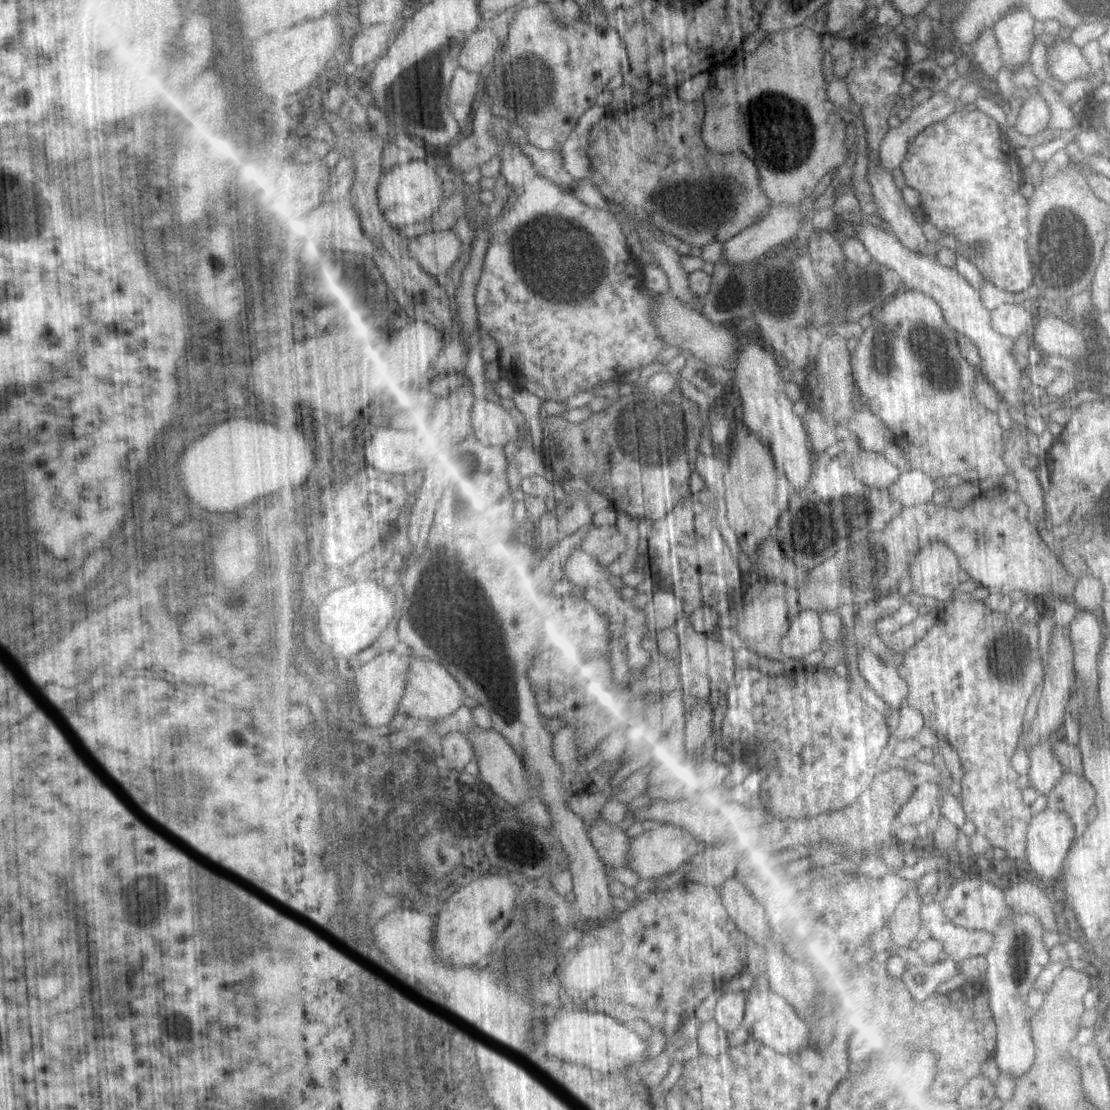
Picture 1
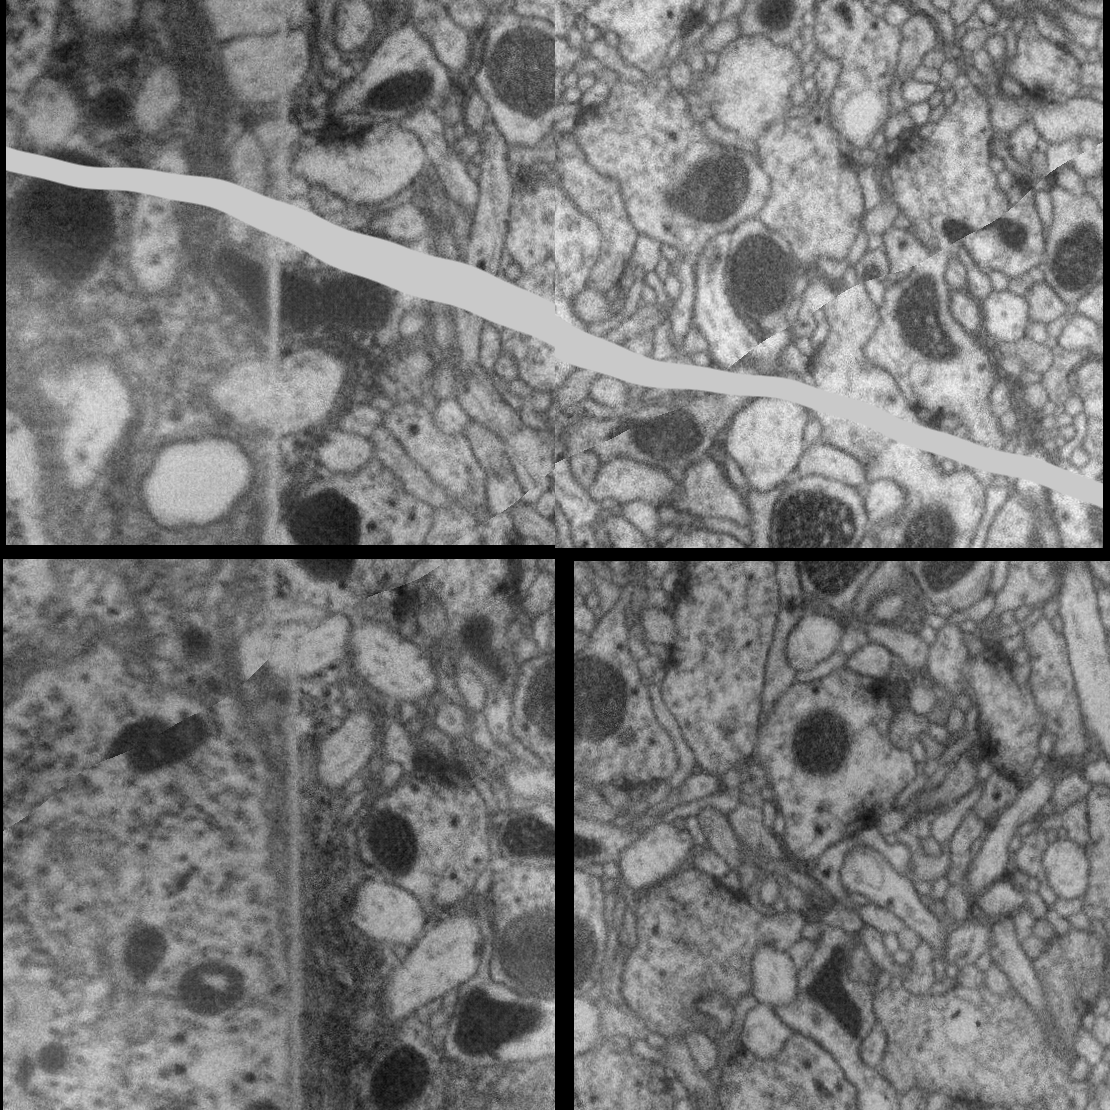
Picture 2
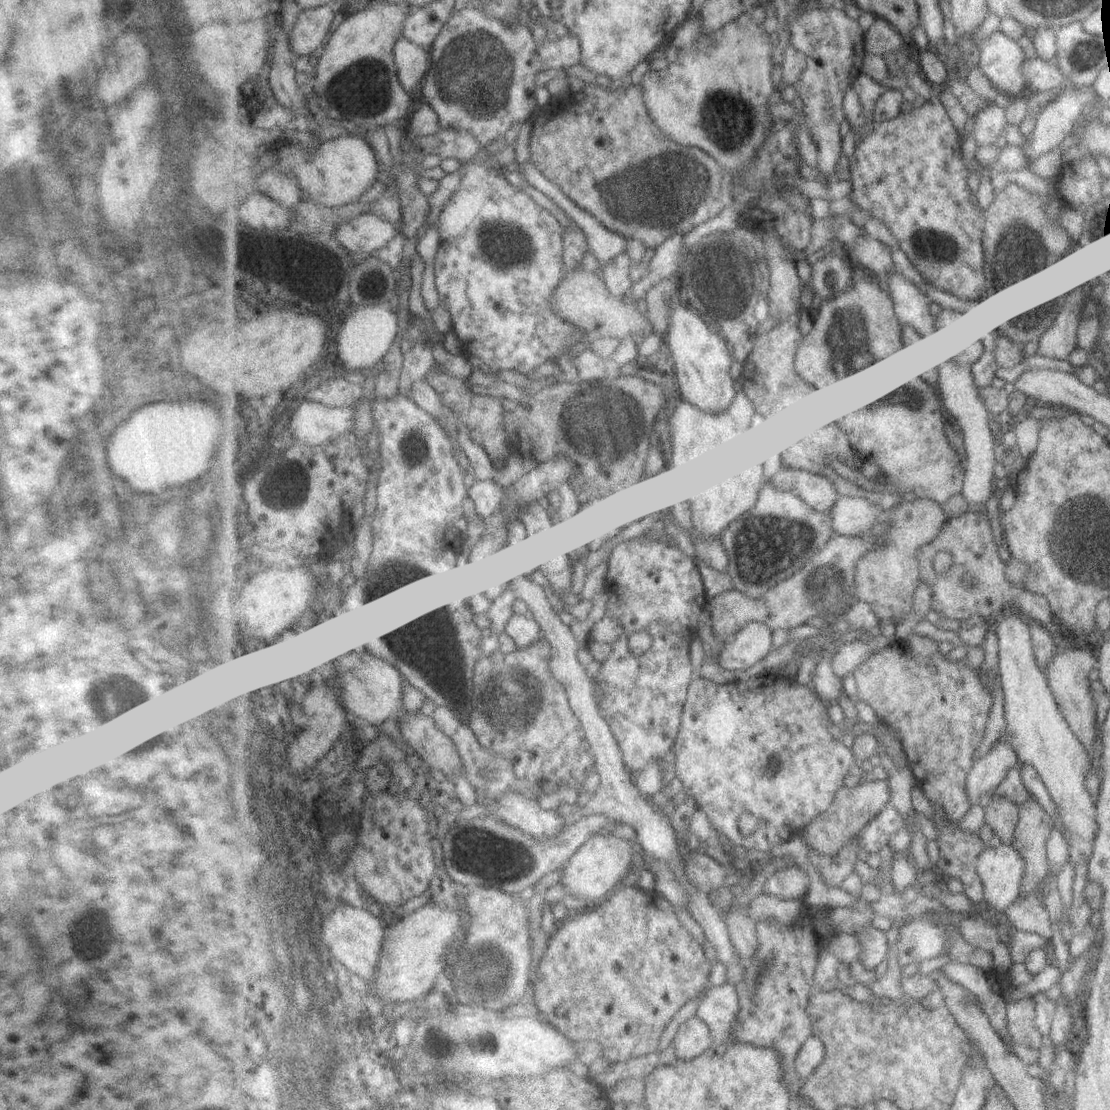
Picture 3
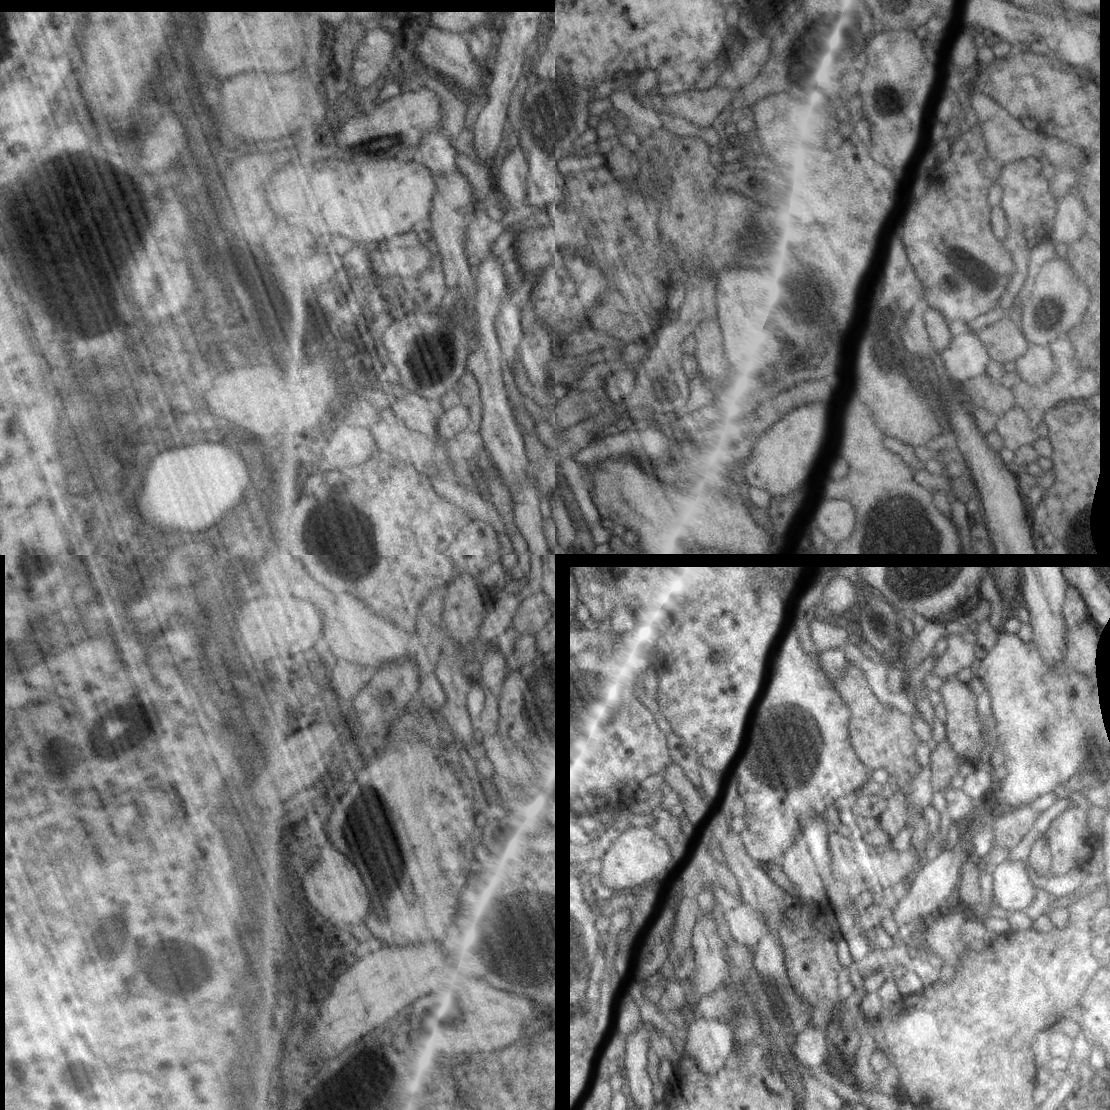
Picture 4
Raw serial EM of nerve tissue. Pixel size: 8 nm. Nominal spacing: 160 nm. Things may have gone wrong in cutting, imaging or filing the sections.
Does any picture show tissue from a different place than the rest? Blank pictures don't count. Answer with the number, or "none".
none

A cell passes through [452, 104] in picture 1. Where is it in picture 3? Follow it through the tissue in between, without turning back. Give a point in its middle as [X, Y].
[412, 60]

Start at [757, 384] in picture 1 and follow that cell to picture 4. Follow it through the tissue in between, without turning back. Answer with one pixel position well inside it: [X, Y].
[746, 293]

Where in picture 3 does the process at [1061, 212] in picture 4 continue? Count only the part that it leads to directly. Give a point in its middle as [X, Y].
[1060, 119]

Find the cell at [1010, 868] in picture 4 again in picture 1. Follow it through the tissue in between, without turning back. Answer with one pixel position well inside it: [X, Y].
[1052, 834]

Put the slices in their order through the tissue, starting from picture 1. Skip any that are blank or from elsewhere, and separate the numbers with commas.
1, 3, 2, 4

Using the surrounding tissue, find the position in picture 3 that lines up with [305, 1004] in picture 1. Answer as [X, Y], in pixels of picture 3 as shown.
[247, 1032]

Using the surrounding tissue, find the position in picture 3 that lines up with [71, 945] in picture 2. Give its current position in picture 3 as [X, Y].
[16, 943]

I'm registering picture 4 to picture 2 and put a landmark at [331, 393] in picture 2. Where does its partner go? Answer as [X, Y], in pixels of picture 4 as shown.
[352, 392]

